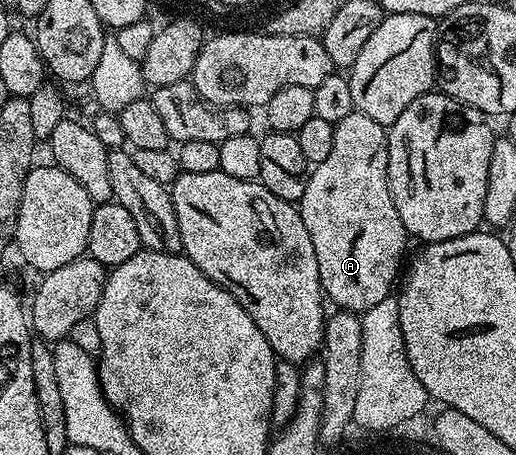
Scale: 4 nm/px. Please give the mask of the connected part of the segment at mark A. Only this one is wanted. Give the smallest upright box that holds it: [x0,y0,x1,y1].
[299,111,407,315]

